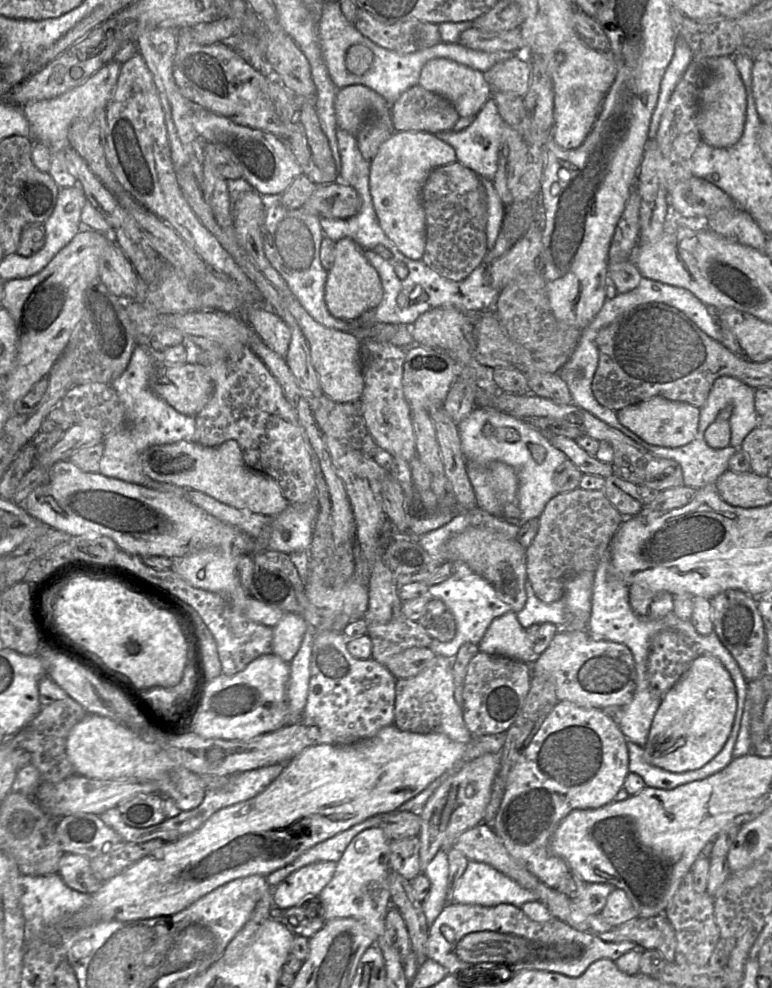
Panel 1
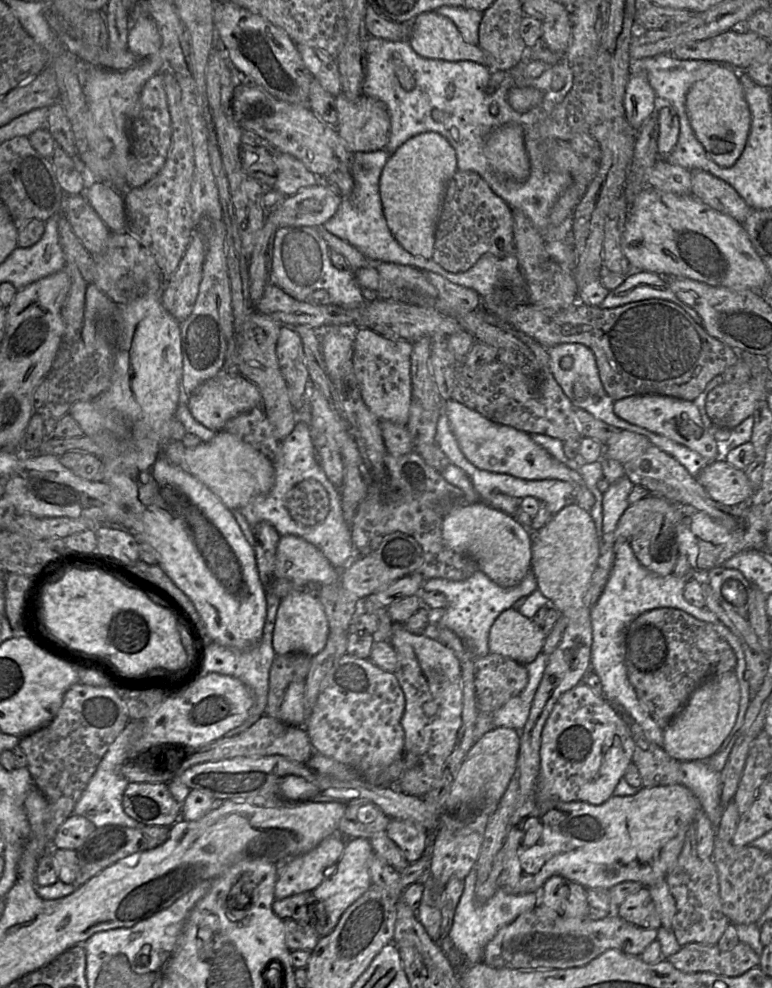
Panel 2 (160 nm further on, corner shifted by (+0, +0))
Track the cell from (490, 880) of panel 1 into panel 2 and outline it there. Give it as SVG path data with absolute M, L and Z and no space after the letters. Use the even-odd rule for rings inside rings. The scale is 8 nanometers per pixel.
M473 868L464 879L464 889L457 905L454 921L449 932L449 937L456 948L465 955L467 961L471 964L483 962L483 953L487 944L493 939L497 932L504 926L512 923L519 915L533 909L539 903L539 892L526 894L509 894L502 889L496 893L484 904L479 904L475 897L476 871Z

